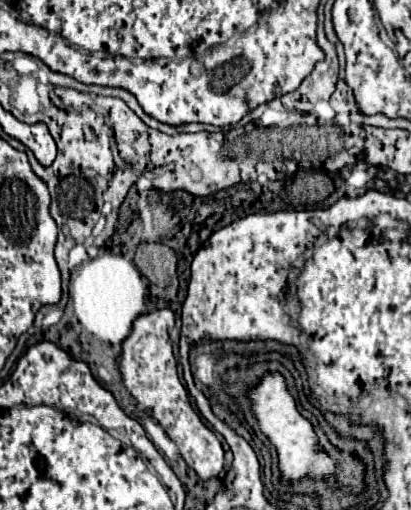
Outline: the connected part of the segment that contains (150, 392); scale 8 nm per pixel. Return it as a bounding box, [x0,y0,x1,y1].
[121,310,223,480]

